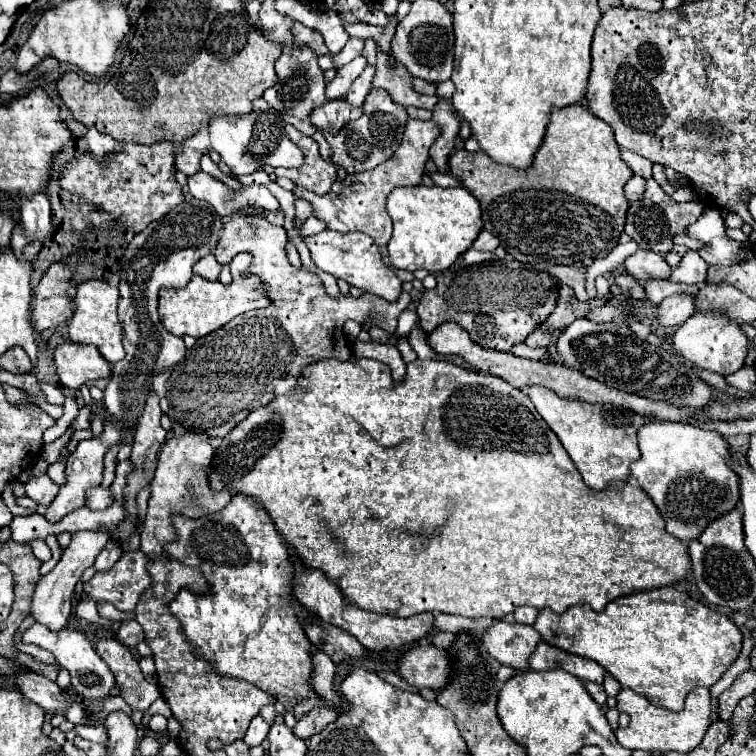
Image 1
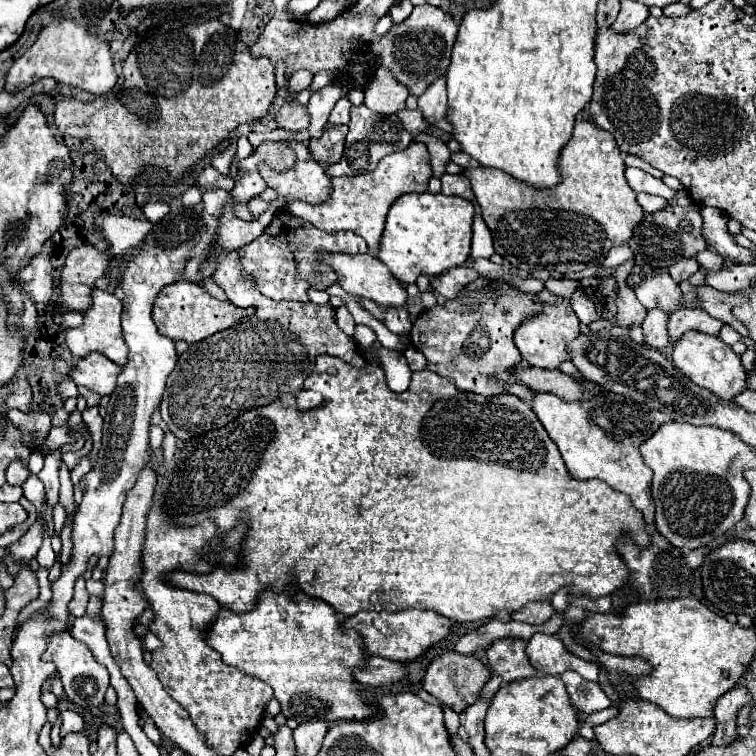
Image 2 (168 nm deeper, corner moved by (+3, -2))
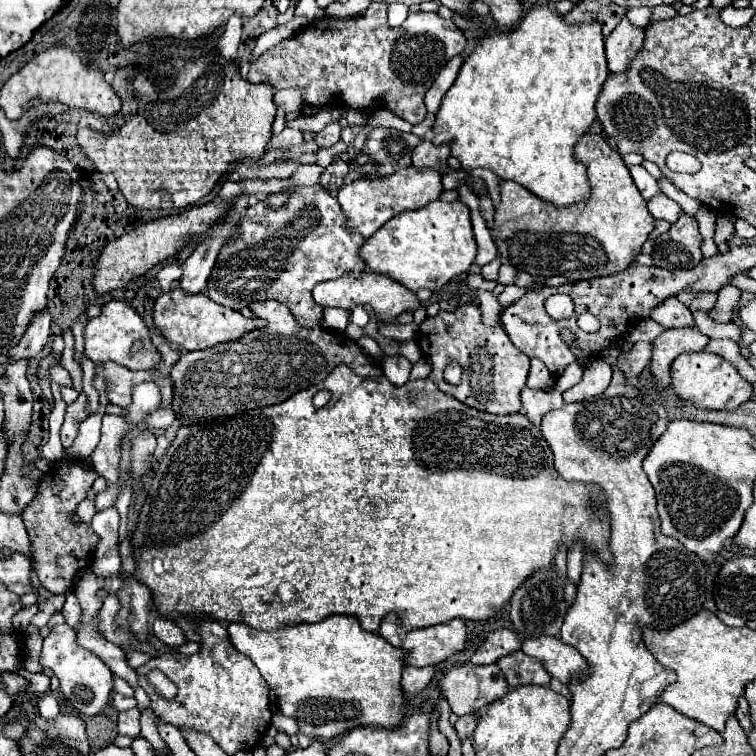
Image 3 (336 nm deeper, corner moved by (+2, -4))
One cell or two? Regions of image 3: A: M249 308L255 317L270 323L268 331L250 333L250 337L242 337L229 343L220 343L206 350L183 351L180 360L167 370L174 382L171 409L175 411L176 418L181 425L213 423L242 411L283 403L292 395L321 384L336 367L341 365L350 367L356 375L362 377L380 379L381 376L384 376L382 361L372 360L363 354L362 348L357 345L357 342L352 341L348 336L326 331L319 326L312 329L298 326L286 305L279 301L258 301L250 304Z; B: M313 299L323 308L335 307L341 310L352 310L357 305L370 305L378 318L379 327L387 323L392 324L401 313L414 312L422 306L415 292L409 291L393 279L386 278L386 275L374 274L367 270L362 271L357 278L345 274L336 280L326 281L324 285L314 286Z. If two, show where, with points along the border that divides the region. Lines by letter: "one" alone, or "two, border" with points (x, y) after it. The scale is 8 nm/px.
A: one
B: one

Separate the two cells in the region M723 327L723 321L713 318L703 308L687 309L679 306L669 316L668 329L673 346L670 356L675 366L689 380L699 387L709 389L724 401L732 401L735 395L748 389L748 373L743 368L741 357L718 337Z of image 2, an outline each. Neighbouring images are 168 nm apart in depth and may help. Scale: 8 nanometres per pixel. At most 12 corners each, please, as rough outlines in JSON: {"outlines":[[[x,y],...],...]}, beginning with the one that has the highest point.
{"outlines":[[[679,306],[669,316],[672,344],[689,331],[718,335],[723,321],[703,308]],[[685,332],[671,358],[724,401],[748,389],[741,357],[718,335]]]}

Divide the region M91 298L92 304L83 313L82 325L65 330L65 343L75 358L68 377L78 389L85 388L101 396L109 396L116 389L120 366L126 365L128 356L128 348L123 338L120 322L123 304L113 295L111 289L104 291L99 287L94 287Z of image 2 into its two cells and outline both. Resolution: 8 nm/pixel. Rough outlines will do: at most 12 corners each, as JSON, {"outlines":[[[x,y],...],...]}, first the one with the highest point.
{"outlines":[[[94,287],[83,323],[65,330],[73,358],[124,366],[122,301]],[[101,353],[75,359],[68,377],[101,396],[116,389],[120,365]]]}

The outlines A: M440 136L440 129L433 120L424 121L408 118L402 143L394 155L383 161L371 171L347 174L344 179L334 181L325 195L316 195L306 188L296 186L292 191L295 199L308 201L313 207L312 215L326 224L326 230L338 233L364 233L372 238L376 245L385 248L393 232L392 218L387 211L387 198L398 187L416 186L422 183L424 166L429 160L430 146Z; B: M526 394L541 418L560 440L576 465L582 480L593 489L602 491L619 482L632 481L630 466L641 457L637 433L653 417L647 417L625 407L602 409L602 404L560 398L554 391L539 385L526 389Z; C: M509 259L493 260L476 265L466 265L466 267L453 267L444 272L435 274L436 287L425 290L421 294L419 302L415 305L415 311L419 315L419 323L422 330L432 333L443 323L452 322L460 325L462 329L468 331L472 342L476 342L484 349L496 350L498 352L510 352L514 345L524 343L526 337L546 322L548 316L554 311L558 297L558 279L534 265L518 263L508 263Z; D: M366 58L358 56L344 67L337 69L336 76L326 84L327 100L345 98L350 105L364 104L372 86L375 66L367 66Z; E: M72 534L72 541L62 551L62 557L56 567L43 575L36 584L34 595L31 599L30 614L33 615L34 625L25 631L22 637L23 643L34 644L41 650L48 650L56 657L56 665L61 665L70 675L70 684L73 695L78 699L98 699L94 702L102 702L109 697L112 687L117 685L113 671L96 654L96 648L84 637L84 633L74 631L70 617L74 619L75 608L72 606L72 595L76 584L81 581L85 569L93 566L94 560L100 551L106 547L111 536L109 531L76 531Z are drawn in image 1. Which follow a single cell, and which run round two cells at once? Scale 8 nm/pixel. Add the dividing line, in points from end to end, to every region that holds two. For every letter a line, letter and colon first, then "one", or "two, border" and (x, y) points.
A: one
B: one
C: one
D: two, border (366, 65), (349, 86), (345, 97)
E: two, border (36, 622), (54, 631), (71, 625)

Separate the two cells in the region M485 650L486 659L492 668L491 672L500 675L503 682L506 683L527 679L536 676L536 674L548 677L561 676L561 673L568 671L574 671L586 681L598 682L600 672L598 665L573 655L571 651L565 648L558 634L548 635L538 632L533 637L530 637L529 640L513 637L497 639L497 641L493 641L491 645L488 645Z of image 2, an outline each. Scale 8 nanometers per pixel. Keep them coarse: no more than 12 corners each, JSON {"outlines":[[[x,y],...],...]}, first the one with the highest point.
{"outlines":[[[535,633],[525,653],[538,675],[574,671],[598,682],[598,665],[573,655],[558,634]],[[508,637],[485,650],[506,683],[536,676],[526,639]]]}

